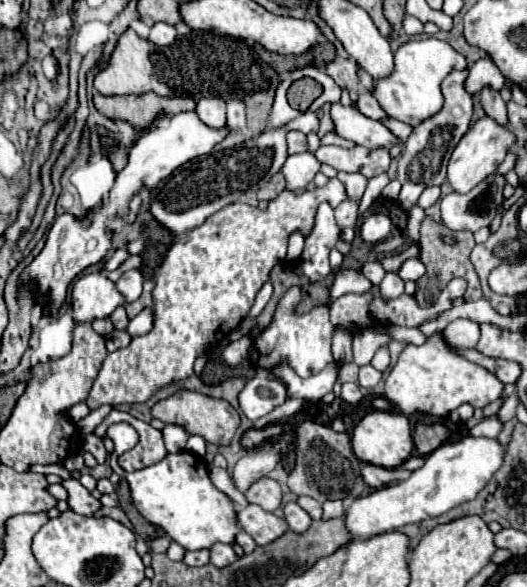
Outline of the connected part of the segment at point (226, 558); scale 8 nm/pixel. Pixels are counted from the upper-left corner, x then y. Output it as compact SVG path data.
M215 543L211 547L211 563L217 567L227 567L229 563L233 563L237 559L233 545L229 543Z

